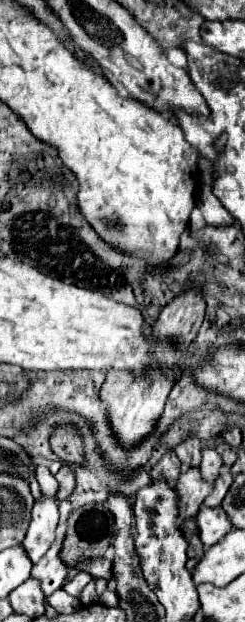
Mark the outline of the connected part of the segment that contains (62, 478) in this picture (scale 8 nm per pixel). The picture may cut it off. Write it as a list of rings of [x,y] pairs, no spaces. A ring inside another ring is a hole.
[[[61,467],[55,474],[55,479],[59,481],[59,499],[65,499],[71,495],[73,487],[75,487],[75,475],[69,467]]]

